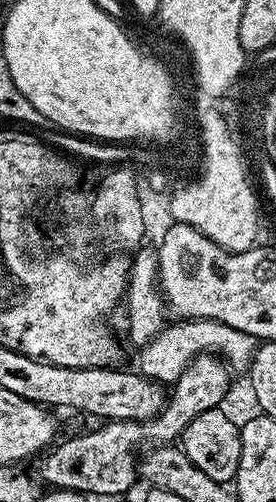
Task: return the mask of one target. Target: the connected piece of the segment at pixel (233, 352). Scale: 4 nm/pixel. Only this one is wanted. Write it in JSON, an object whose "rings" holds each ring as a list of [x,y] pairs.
{"rings":[[[189,318],[172,324],[161,329],[154,340],[149,341],[139,350],[139,372],[153,381],[174,383],[192,358],[202,352],[214,352],[222,356],[233,370],[245,370],[252,360],[256,341],[255,338],[246,335],[244,332],[236,331],[232,327],[227,327],[226,324],[218,323],[216,320]]]}

